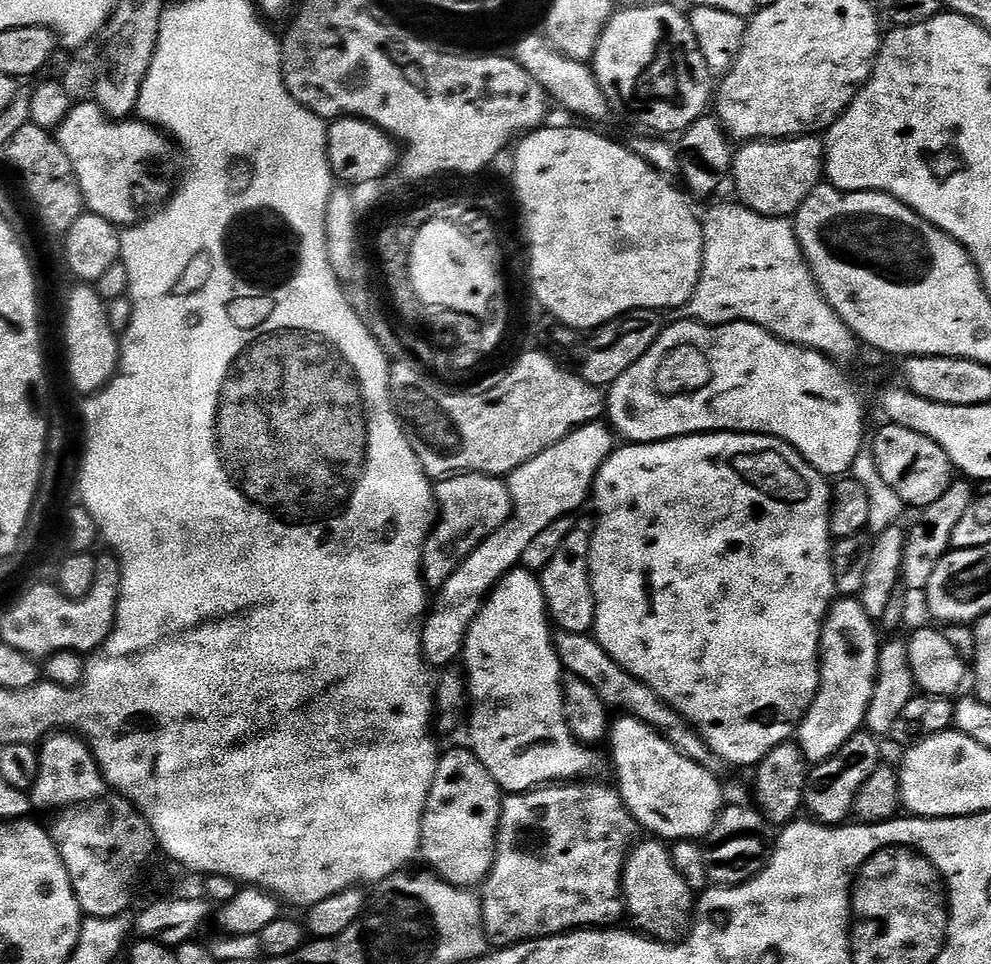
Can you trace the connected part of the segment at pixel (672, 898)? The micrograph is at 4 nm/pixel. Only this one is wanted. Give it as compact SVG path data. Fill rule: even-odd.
M644 838L628 853L624 864L622 895L627 919L637 933L666 944L674 944L688 935L694 919L694 894L686 886L686 878L674 870L667 843L656 838Z

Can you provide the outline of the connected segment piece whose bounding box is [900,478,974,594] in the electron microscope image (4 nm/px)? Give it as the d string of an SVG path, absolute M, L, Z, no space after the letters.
M953 479L952 485L938 498L938 502L930 502L919 513L920 521L911 529L907 529L904 537L904 553L900 563L900 579L908 588L909 593L923 593L928 587L934 570L938 570L938 562L952 548L952 534L954 526L966 512L966 506L970 506L974 499L974 488L967 479Z

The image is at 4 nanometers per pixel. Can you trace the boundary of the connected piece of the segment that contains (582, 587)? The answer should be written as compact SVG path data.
M577 519L572 525L570 534L566 534L566 542L562 542L558 554L554 554L554 558L550 558L544 571L539 573L542 594L551 623L562 632L591 633L596 622L596 599L592 593L588 573L593 527L591 519Z

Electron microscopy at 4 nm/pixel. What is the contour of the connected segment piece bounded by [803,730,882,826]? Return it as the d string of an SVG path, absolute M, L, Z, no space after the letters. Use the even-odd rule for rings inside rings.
M858 731L848 739L846 746L842 746L842 750L838 750L836 756L823 760L809 771L803 807L813 821L840 826L853 815L852 807L858 798L858 790L862 790L866 778L870 778L874 770L882 767L880 744L881 741L871 732Z

